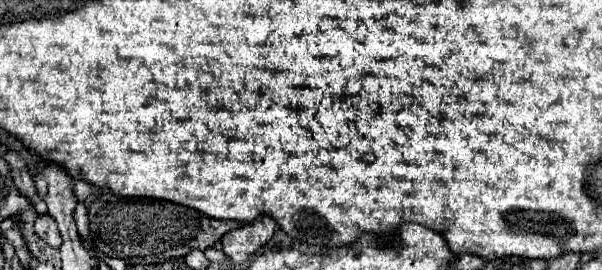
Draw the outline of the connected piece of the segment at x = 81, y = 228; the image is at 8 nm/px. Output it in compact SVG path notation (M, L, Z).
M78 202L76 210L74 210L74 220L76 220L76 226L78 226L78 232L84 240L88 240L88 214L86 214L86 204L84 202Z

